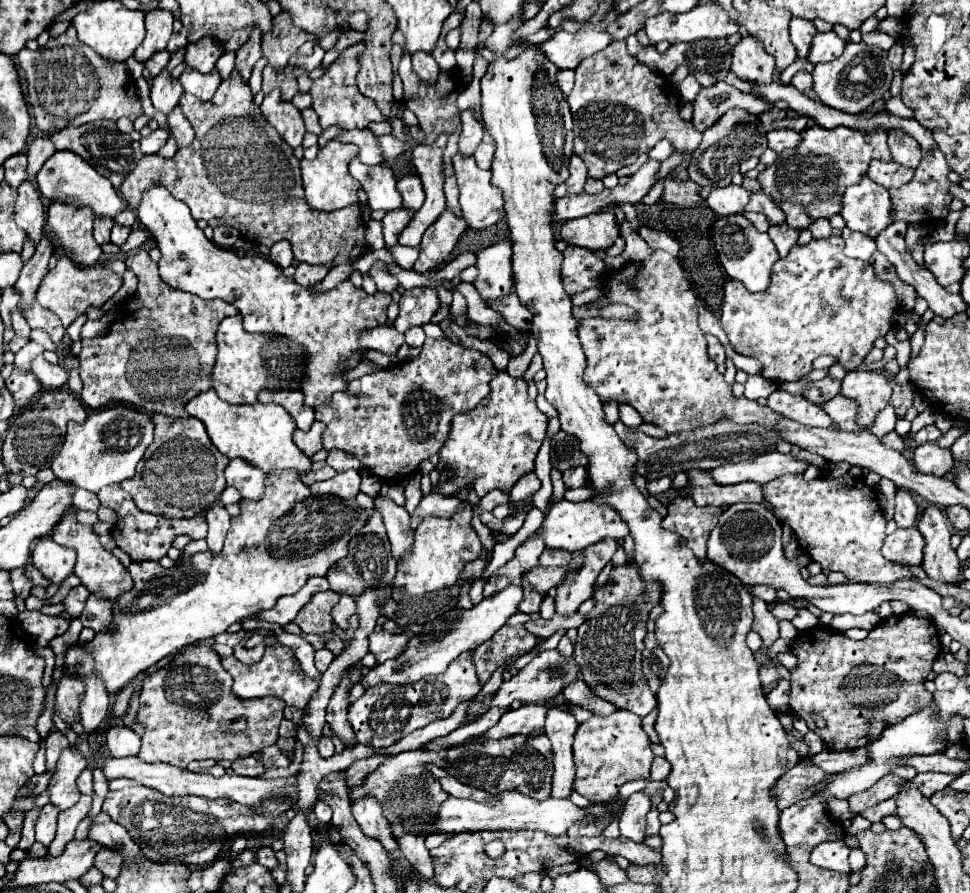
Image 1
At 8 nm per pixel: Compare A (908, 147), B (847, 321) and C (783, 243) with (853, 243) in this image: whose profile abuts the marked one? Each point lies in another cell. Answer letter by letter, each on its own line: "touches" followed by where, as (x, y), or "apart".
A: apart
B: touches (849, 256)
C: apart

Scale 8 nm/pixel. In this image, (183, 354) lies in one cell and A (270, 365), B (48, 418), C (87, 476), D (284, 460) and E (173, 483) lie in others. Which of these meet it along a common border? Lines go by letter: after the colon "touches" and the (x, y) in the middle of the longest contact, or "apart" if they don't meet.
A: touches (217, 346)
B: touches (83, 404)
C: touches (124, 406)
D: touches (192, 398)
E: touches (168, 415)

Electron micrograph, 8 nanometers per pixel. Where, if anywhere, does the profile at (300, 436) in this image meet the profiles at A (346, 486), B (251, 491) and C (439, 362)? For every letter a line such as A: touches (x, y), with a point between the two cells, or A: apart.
A: apart
B: apart
C: touches (323, 431)

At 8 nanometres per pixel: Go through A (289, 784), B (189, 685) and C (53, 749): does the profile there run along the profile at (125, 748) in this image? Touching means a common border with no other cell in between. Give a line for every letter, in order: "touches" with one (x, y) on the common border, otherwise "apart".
A: touches (122, 757)
B: touches (140, 746)
C: apart

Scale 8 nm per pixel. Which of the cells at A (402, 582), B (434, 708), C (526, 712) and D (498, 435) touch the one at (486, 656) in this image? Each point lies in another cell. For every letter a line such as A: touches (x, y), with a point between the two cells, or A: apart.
A: apart
B: touches (475, 669)
C: apart
D: apart

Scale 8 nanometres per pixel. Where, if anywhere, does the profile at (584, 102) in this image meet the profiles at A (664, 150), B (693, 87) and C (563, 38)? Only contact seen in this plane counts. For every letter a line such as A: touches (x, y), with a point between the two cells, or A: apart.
A: touches (661, 140)
B: touches (677, 93)
C: touches (593, 54)

